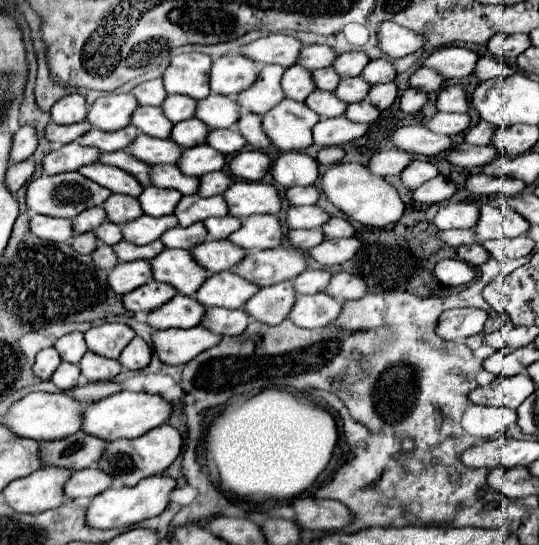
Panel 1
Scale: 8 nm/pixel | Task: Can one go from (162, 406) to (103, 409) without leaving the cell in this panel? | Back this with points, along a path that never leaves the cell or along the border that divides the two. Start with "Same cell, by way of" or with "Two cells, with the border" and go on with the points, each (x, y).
Same cell, by way of (132, 412)

